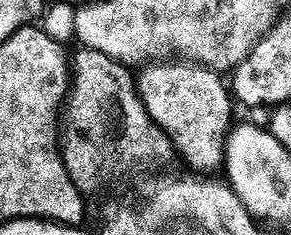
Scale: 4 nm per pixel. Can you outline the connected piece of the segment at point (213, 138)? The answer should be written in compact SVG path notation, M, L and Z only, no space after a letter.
M150 68L143 78L137 79L138 95L142 98L148 116L163 130L174 145L175 151L191 166L191 171L203 175L213 175L213 170L221 171L226 157L226 140L230 136L234 118L234 106L231 91L221 82L217 73L205 68L182 68L186 70L166 70L170 68Z

